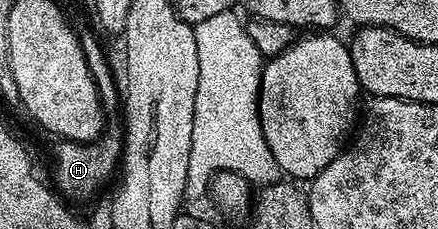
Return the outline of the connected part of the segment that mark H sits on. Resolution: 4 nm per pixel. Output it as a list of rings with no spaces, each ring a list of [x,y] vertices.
[[[77,23],[78,43],[84,52],[88,72],[96,84],[98,100],[105,115],[101,134],[90,142],[73,142],[67,138],[55,141],[54,155],[50,158],[50,178],[53,189],[65,199],[84,200],[94,195],[110,177],[115,177],[122,160],[122,149],[126,146],[124,125],[124,102],[120,97],[120,82],[114,79],[114,70],[106,59],[106,50],[100,39],[94,35],[95,27],[88,23]]]

